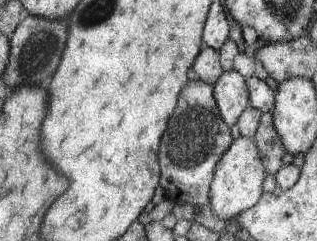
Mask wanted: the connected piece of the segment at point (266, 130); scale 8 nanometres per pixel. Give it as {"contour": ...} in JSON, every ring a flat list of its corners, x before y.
{"contour":[[273,110,262,113,254,140,262,152,262,162,266,164,267,172,275,174,283,166,286,150,274,127]]}

